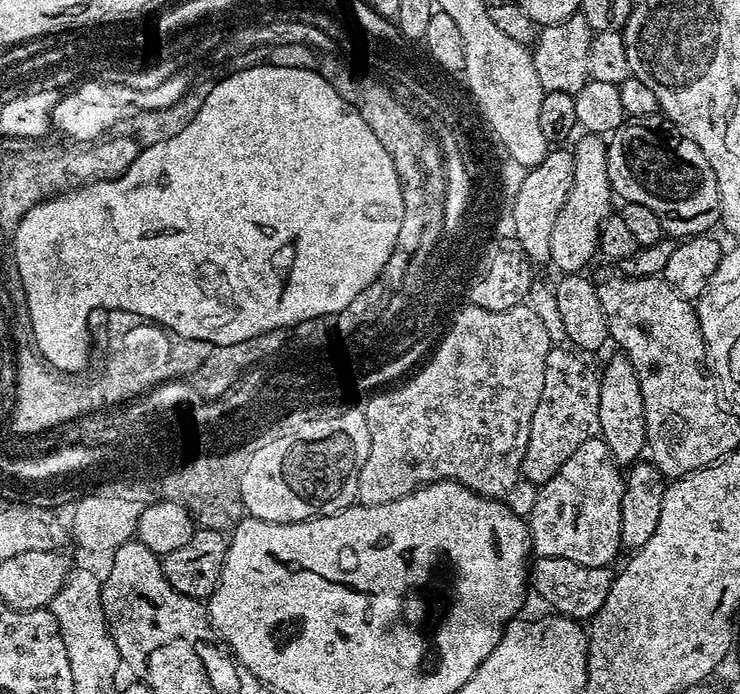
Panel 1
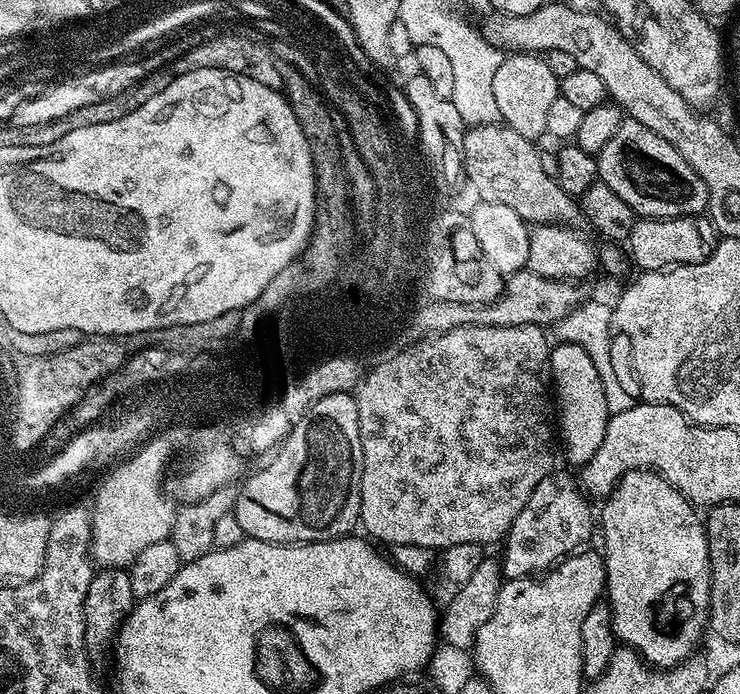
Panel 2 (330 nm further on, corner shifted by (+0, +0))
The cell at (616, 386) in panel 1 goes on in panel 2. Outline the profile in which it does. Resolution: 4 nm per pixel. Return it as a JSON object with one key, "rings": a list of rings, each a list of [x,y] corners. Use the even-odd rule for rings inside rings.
{"rings":[[[639,468],[638,470],[630,470],[625,474],[619,482],[616,484],[616,488],[609,494],[608,497],[603,501],[604,509],[598,512],[598,532],[604,535],[604,548],[602,547],[602,555],[604,558],[604,583],[606,585],[606,602],[612,608],[612,625],[614,626],[614,634],[616,635],[617,641],[625,648],[631,648],[633,652],[637,652],[640,655],[640,659],[644,661],[645,664],[657,669],[657,670],[667,670],[670,668],[675,668],[678,664],[683,664],[685,660],[689,659],[693,655],[692,652],[700,644],[700,639],[703,638],[704,632],[706,636],[706,629],[708,628],[708,611],[710,610],[710,554],[708,553],[708,530],[705,521],[702,519],[698,513],[697,505],[693,504],[692,501],[686,499],[682,493],[677,490],[674,486],[670,486],[670,482],[666,482],[666,478],[662,478],[660,473],[651,472],[648,468]]]}

